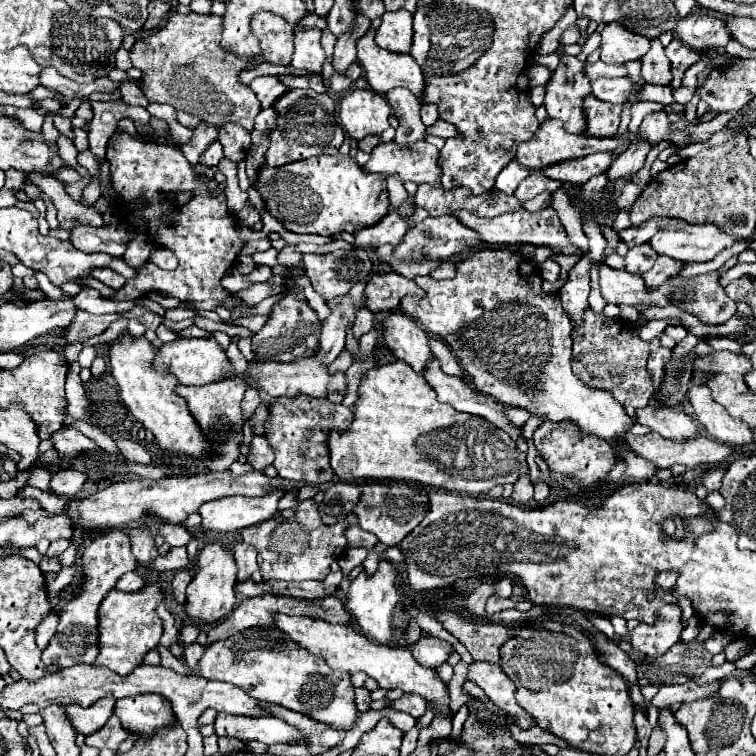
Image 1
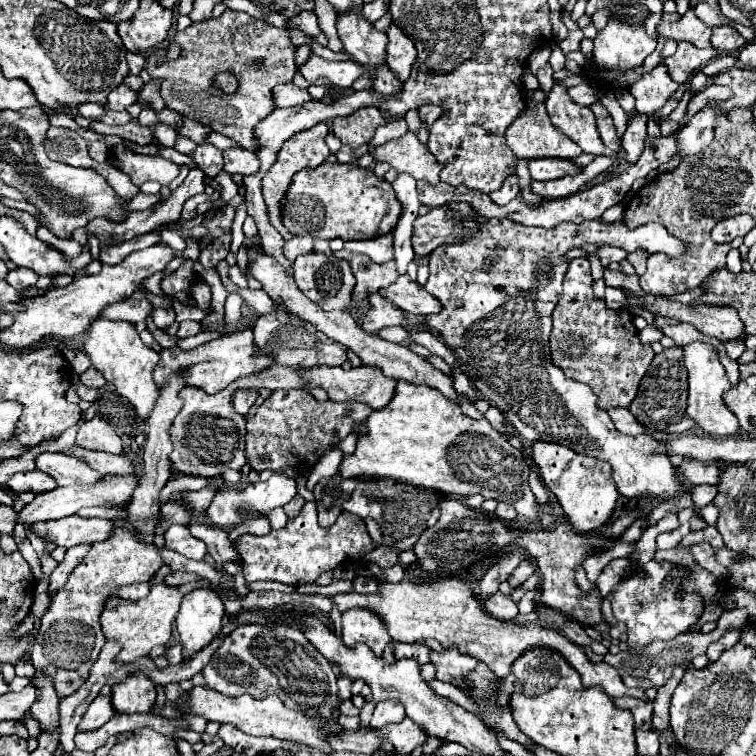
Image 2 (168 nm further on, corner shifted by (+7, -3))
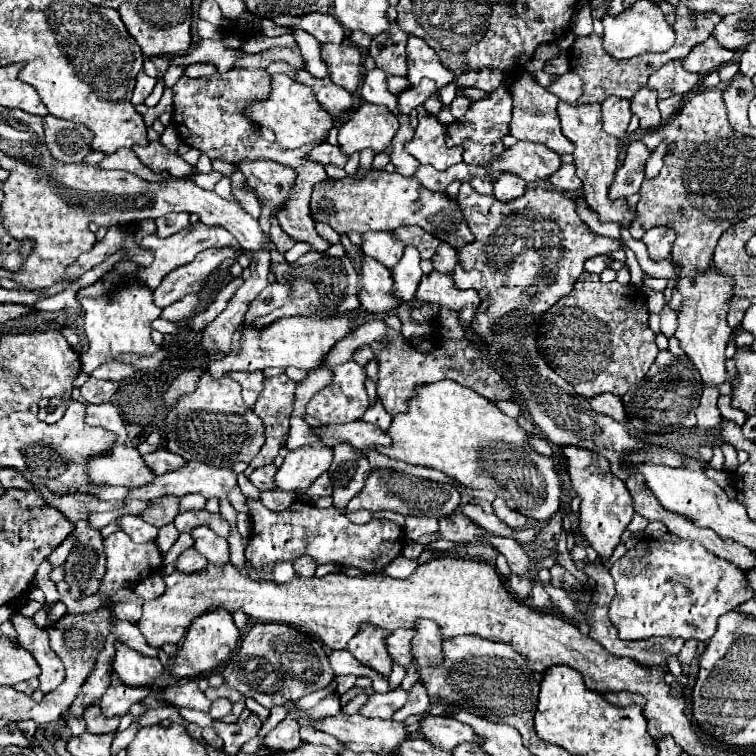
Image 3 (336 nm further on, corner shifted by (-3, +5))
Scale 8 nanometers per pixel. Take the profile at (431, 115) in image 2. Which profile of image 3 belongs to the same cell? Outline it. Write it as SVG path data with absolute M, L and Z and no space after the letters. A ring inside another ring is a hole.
M457 96L455 100L453 100L453 104L451 104L451 114L459 120L459 118L463 118L465 116L465 112L467 112L467 108L469 108L469 100L467 98L463 98L463 96Z

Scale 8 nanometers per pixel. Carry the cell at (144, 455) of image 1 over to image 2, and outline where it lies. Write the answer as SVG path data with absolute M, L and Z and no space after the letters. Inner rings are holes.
M95 416L95 418L91 418L91 420L87 420L79 426L75 444L81 446L81 448L111 452L111 454L121 454L123 452L121 438L101 416Z

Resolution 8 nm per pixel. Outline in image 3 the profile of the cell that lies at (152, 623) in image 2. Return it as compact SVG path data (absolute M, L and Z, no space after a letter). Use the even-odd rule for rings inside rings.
M435 558L419 564L417 570L403 580L389 578L383 572L367 574L361 578L349 578L343 572L333 572L323 578L295 578L285 584L253 580L243 576L231 562L223 568L207 566L199 574L173 572L165 576L165 594L159 598L161 610L169 618L157 618L157 598L143 604L143 616L137 628L145 636L149 646L163 646L167 642L177 644L191 620L209 608L225 608L235 612L241 608L249 618L257 622L281 622L295 626L333 650L343 650L347 642L359 630L359 624L371 622L385 630L411 628L419 618L435 620L445 638L459 634L477 634L495 642L513 644L517 652L527 660L533 672L543 672L553 664L567 664L579 670L587 688L595 692L639 692L647 698L647 722L649 734L673 736L673 740L689 754L703 754L705 746L699 744L697 734L691 728L691 718L685 712L683 696L673 698L669 684L663 680L667 670L647 670L631 658L617 658L609 654L599 642L579 632L575 624L561 618L561 614L543 614L527 604L519 604L501 586L501 578L493 566L477 560L463 558ZM185 612L193 612L185 618Z

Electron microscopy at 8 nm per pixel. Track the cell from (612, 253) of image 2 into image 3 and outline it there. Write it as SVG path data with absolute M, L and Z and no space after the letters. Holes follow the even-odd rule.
M595 256L595 258L591 258L591 260L587 260L587 264L585 264L585 270L587 272L595 272L595 274L601 274L605 268L609 268L609 264L611 264L613 260L609 258L609 256Z

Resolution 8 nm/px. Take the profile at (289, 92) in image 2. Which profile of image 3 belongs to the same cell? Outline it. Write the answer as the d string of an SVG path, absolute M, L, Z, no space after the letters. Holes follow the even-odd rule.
M309 76L305 84L313 90L315 98L325 106L327 112L331 112L331 114L341 112L343 114L353 108L353 96L347 90L343 90L341 86L335 86L329 78L323 80L323 78Z

